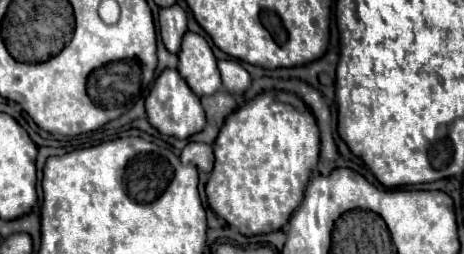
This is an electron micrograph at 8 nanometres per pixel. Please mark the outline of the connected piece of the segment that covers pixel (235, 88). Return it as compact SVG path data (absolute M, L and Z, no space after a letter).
M220 59L218 69L222 73L222 85L232 95L242 95L250 87L248 71L234 59Z

